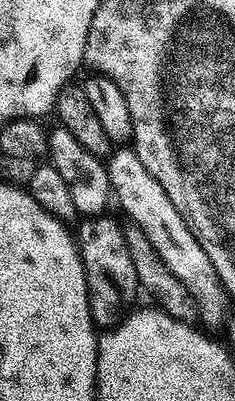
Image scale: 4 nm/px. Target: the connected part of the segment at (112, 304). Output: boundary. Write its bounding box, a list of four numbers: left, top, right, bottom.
[75,213,139,328]

